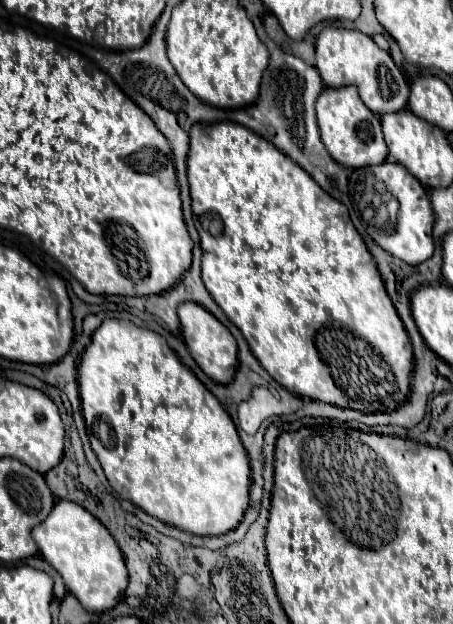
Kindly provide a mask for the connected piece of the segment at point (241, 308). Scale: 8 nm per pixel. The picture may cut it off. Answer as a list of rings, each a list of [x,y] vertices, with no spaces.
[[[235,122],[193,124],[191,146],[187,156],[187,180],[191,188],[191,200],[193,200],[191,202],[193,222],[201,236],[201,248],[203,248],[201,268],[203,268],[205,288],[209,290],[209,294],[213,294],[213,300],[221,306],[225,316],[243,332],[249,348],[251,350],[255,348],[253,352],[255,358],[271,374],[271,378],[277,380],[281,386],[285,386],[291,394],[307,396],[341,408],[353,408],[359,412],[391,412],[397,406],[401,406],[409,396],[409,376],[413,370],[411,342],[407,338],[401,318],[395,312],[391,298],[387,296],[387,290],[383,286],[375,260],[369,254],[361,234],[357,232],[357,228],[349,218],[349,210],[341,202],[333,200],[327,192],[323,192],[301,166],[297,166],[289,156],[277,150],[271,142],[267,142],[253,130]]]

